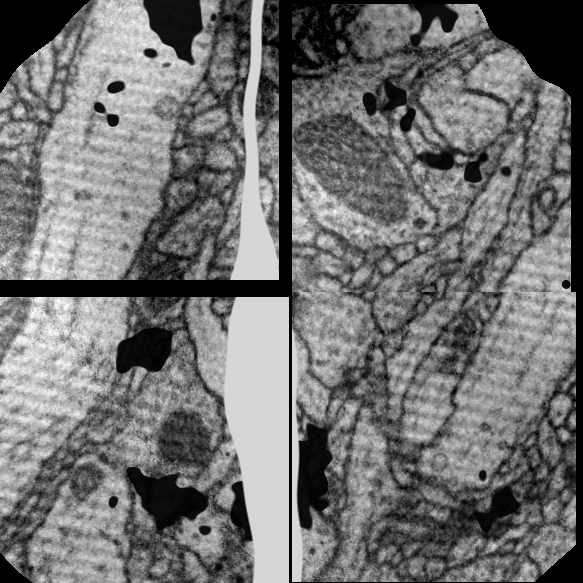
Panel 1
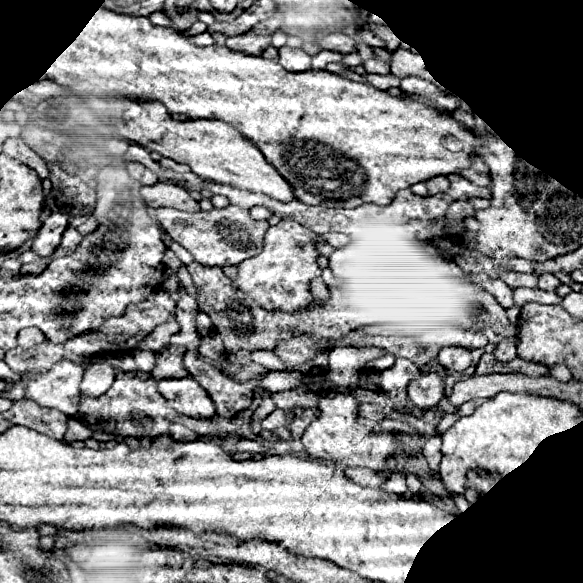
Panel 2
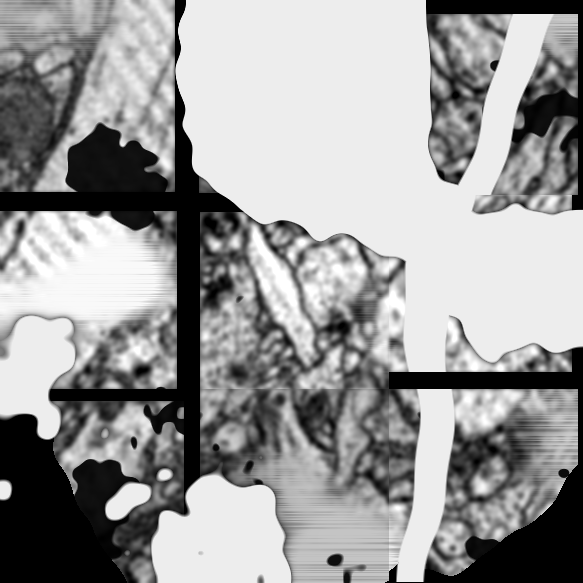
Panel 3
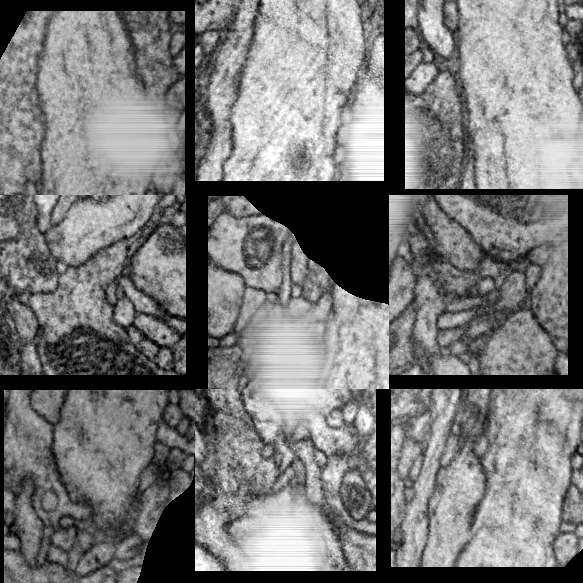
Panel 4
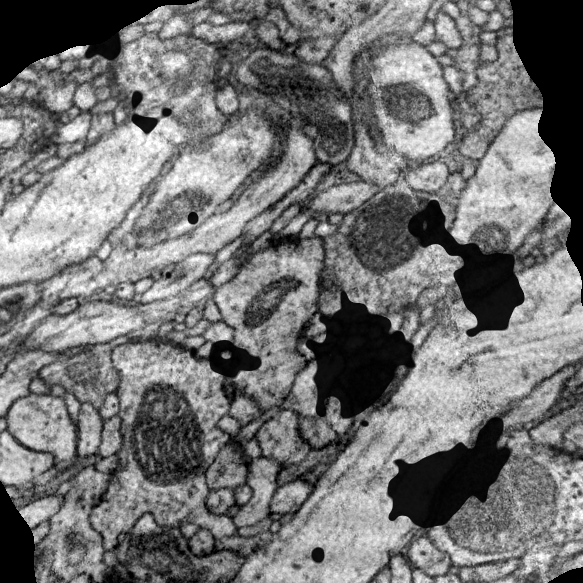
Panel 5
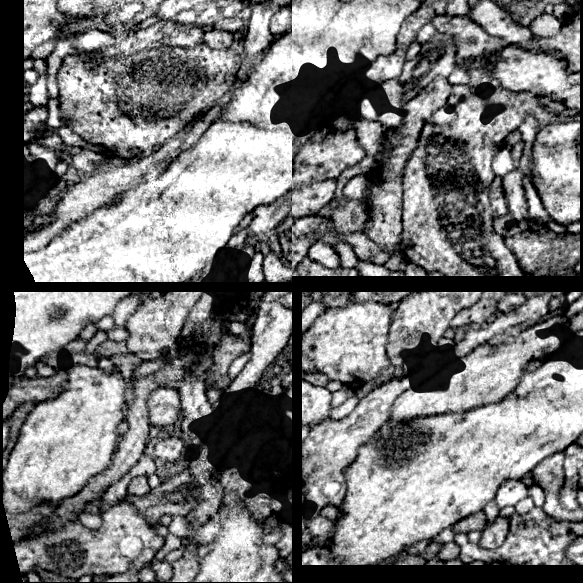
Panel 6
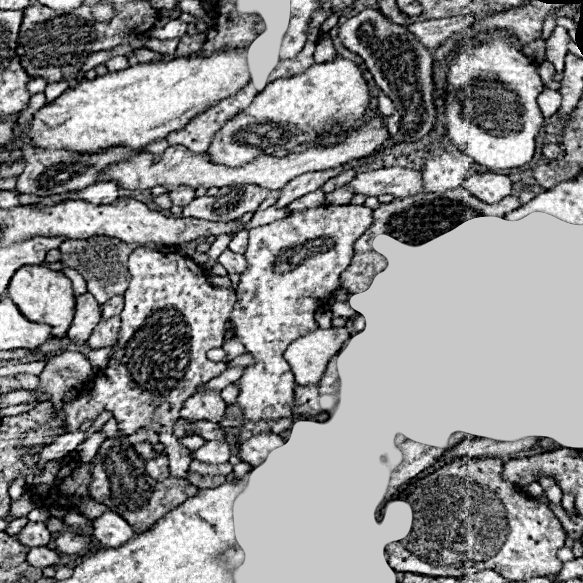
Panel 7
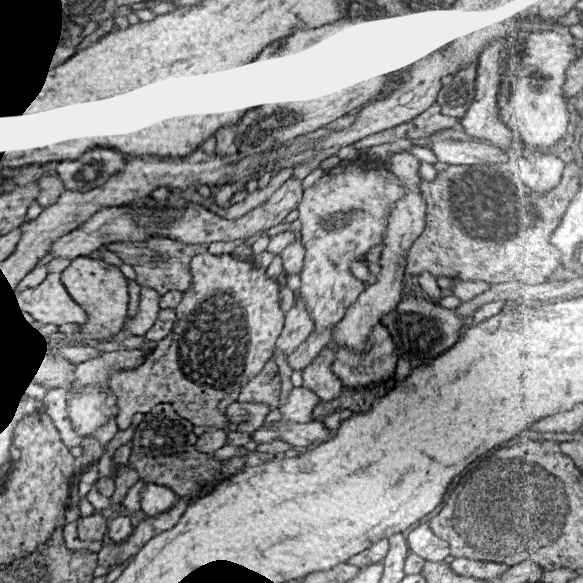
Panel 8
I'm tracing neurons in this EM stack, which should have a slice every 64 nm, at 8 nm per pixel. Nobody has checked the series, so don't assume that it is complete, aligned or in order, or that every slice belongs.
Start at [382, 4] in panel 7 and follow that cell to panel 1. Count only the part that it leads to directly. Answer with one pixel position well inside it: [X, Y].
[435, 568]

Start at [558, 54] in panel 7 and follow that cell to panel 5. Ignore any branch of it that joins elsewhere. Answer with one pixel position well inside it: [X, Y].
[446, 28]

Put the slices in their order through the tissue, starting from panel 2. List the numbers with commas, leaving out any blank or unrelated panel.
2, 6, 4, 3, 1, 8, 5, 7

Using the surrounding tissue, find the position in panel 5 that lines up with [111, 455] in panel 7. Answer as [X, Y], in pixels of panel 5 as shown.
[157, 551]

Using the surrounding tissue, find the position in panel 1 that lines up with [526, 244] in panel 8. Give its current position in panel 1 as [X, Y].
[141, 442]

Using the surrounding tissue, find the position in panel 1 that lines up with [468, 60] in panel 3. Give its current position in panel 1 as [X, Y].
[458, 124]

